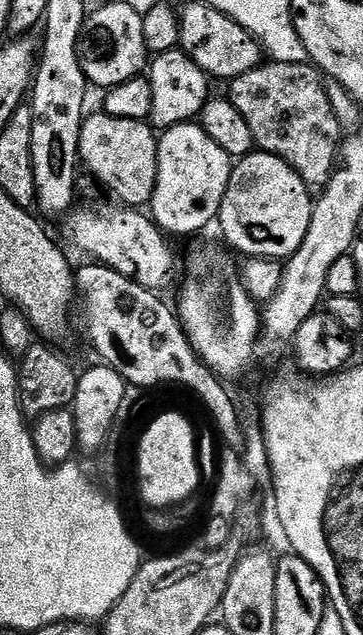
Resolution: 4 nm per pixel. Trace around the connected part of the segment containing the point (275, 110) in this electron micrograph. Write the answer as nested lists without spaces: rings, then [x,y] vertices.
[[[270,60],[232,78],[228,85],[227,100],[250,128],[254,146],[260,152],[273,153],[288,163],[307,186],[324,187],[338,160],[343,121],[333,110],[322,74],[309,63],[300,65]]]

